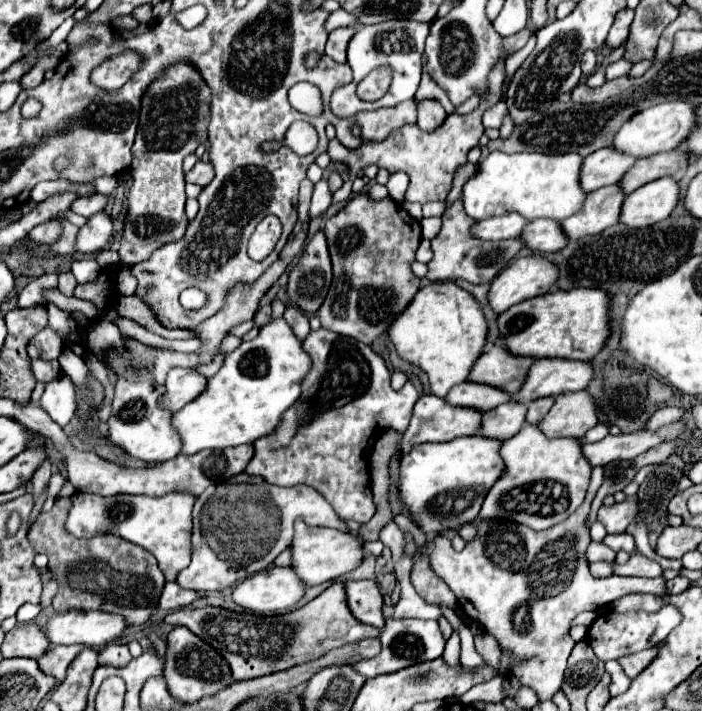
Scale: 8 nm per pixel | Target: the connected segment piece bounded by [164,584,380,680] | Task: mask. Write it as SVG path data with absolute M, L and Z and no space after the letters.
M332 584L318 598L302 606L300 610L276 614L276 616L258 616L258 614L240 614L218 606L204 608L182 608L170 612L164 618L166 624L186 626L190 632L214 646L230 662L232 674L236 680L258 678L278 670L296 666L298 662L310 662L336 646L358 642L364 638L380 638L380 630L358 622L348 606L346 596L342 594L342 584Z

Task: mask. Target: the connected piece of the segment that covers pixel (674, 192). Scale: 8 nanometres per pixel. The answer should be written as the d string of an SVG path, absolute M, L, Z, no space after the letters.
M658 178L626 196L620 222L628 226L652 226L668 218L680 200L680 186L674 178Z

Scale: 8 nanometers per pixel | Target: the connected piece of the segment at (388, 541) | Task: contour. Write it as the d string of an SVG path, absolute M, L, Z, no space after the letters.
M390 520L384 530L380 530L380 542L384 542L390 550L392 550L392 558L394 562L398 560L398 556L402 554L402 548L404 548L404 534L402 530L394 524L394 520Z

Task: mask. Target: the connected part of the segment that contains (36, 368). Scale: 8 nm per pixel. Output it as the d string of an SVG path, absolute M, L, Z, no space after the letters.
M37 359L31 361L31 369L38 382L48 383L58 376L61 367L58 360L54 360L53 363L43 359Z

